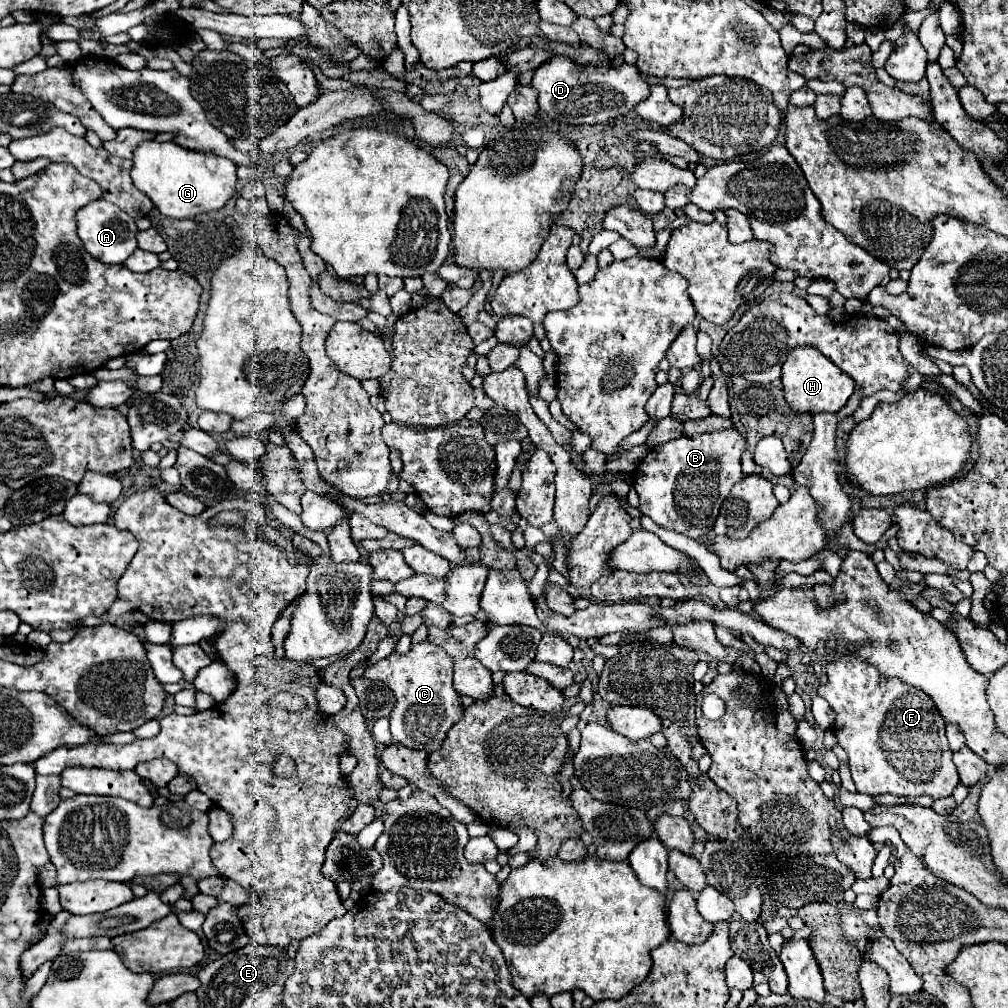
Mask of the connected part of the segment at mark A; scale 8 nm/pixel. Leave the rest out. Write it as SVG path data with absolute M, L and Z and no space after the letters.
M103 199L91 201L83 209L77 211L77 235L83 241L85 249L99 261L109 265L121 265L125 259L137 249L137 225L135 219L129 217L125 211L115 207L113 203L107 203Z

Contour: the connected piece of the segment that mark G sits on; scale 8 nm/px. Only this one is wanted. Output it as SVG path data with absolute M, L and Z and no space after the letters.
M143 141L133 153L133 183L153 205L173 219L187 219L199 213L221 209L235 193L237 165L231 159L215 157L215 153L195 153L173 141Z

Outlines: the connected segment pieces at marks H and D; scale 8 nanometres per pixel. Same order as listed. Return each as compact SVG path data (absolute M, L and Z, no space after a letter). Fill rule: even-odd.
M795 347L787 355L787 361L783 363L781 383L783 397L795 413L837 413L847 403L847 397L851 397L851 393L855 391L855 381L851 381L847 373L831 365L831 361L815 351L815 347Z
M551 57L539 69L535 69L533 83L537 91L537 105L551 119L569 125L595 125L605 123L609 119L617 119L629 113L639 101L645 101L651 93L651 85L641 75L637 65L619 65L619 67L603 67L603 65L579 65L569 57ZM583 87L601 87L601 89L583 89Z

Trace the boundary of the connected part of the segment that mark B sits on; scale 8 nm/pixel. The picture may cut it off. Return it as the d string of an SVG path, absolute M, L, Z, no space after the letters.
M725 429L717 433L705 433L695 437L679 437L673 441L667 441L663 445L653 447L639 463L639 467L633 473L633 487L639 495L639 511L643 515L649 515L659 527L671 529L675 533L681 533L691 539L701 539L713 531L717 513L725 497L729 495L731 487L743 479L741 471L741 453L747 449L745 439L735 429Z

